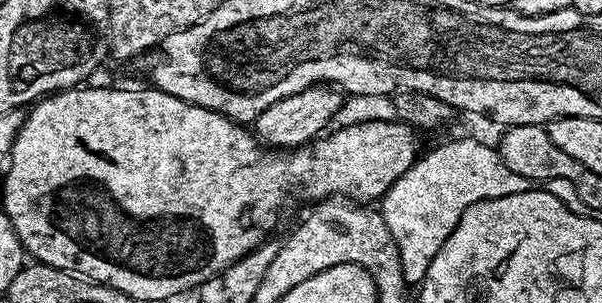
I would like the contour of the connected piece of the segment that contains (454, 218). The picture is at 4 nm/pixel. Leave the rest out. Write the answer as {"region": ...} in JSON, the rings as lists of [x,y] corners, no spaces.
{"region":[[[453,139],[426,155],[424,152],[379,200],[383,221],[387,221],[387,229],[391,229],[399,249],[405,283],[420,284],[435,253],[439,253],[468,207],[480,199],[511,197],[511,193],[523,193],[530,187],[527,177],[511,173],[500,154],[477,139]]]}

